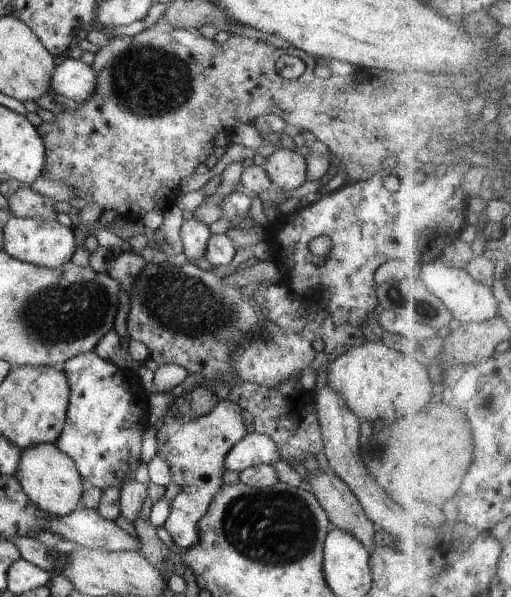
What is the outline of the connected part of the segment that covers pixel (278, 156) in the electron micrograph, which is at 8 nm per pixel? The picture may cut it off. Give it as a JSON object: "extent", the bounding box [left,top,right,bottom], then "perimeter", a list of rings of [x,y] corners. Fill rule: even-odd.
{"extent":[261,148,307,192],"perimeter":[[[290,148],[276,150],[261,166],[271,179],[273,188],[277,190],[289,192],[307,181],[306,158]]]}

